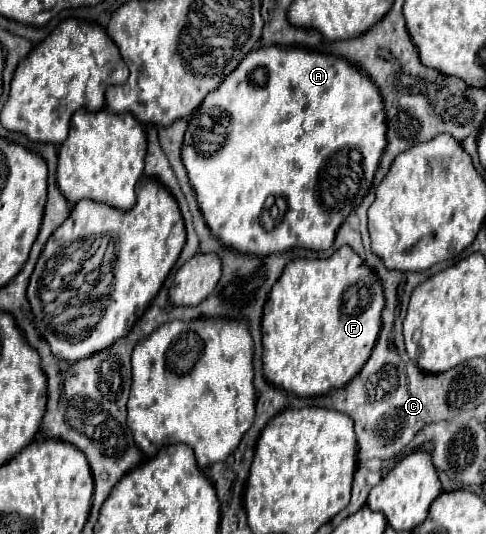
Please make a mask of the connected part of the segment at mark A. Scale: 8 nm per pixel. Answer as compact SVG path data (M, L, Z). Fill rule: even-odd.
M261 47L257 51L251 51L233 73L225 77L225 81L201 103L201 111L225 111L229 115L229 135L225 135L225 147L217 151L217 155L209 155L209 159L201 159L197 151L193 151L193 143L183 143L181 147L181 159L189 175L189 183L195 191L199 209L213 231L213 237L217 237L223 245L247 253L247 255L271 255L271 253L281 253L289 251L295 247L303 249L329 249L335 239L335 231L341 227L341 223L347 219L347 215L359 207L363 197L367 195L373 175L379 167L379 159L387 147L387 125L385 125L385 107L383 107L383 97L377 89L377 85L363 75L353 63L349 63L343 57L335 57L329 53L319 53L303 47Z

